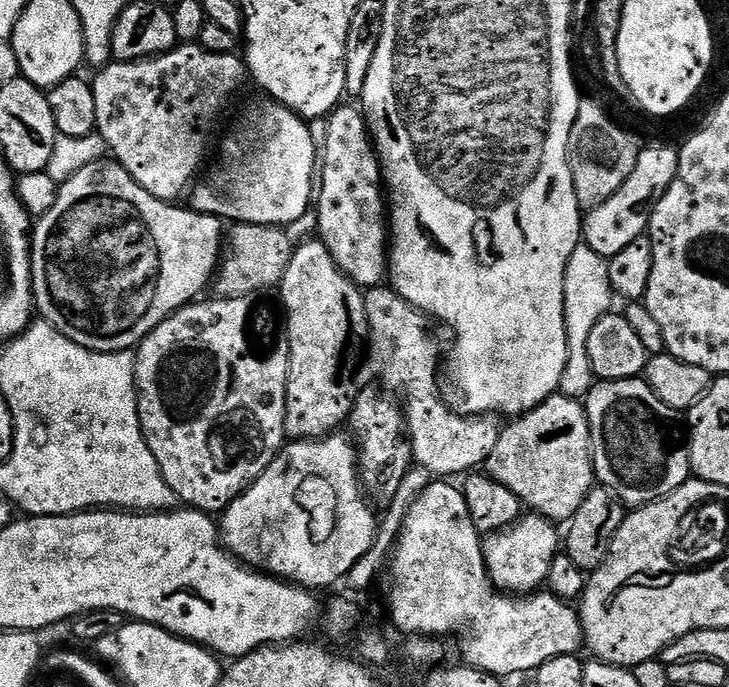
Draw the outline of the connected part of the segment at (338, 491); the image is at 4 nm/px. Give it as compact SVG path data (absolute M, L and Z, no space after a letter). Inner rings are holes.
M340 435L285 443L266 471L224 509L222 540L227 551L237 560L253 570L271 574L302 588L317 590L328 588L339 580L341 583L347 577L350 566L354 566L366 550L370 550L376 541L378 516L372 513L373 505L360 478L357 445Z

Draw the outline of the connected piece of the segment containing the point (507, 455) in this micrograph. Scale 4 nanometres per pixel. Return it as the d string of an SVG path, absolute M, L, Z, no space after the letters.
M557 394L543 400L534 410L530 410L524 413L523 416L515 417L511 422L505 423L500 429L498 442L494 442L494 450L490 450L486 472L487 475L494 478L494 482L502 482L502 486L506 486L506 490L514 490L514 494L518 494L521 505L525 509L531 510L535 515L545 516L547 520L553 522L567 522L571 520L574 514L578 514L578 506L582 506L582 502L586 502L586 494L592 492L594 481L596 480L596 472L592 469L592 435L590 434L588 415L586 414L583 403L569 396Z

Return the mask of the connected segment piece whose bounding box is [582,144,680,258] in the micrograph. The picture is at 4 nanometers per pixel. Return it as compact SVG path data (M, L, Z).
M656 144L653 148L641 147L638 154L638 162L634 166L634 174L622 182L618 194L602 206L591 209L582 220L582 240L600 256L610 258L630 246L639 236L645 235L648 230L648 223L652 217L653 210L658 202L670 190L674 178L678 174L678 162L680 153L675 147L667 148L664 144Z

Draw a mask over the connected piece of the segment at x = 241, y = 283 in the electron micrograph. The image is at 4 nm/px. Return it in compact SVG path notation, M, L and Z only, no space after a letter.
M233 223L226 236L226 251L214 277L215 295L220 298L254 296L267 293L267 288L275 289L284 279L294 251L294 240L284 232L287 231L283 227L274 224Z

